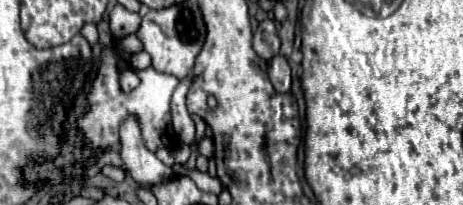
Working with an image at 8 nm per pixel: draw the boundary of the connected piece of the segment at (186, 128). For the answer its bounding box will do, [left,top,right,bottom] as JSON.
[172,73,196,145]

